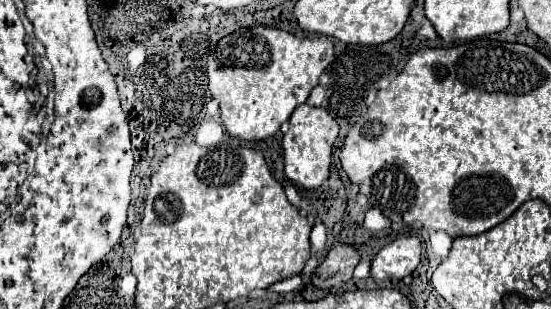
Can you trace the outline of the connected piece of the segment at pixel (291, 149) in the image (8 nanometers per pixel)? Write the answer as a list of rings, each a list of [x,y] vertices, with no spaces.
[[[307,103],[299,105],[291,119],[289,131],[283,135],[283,161],[285,175],[295,185],[303,185],[305,189],[317,189],[327,177],[331,167],[331,149],[339,135],[339,125],[323,107],[311,107]]]

